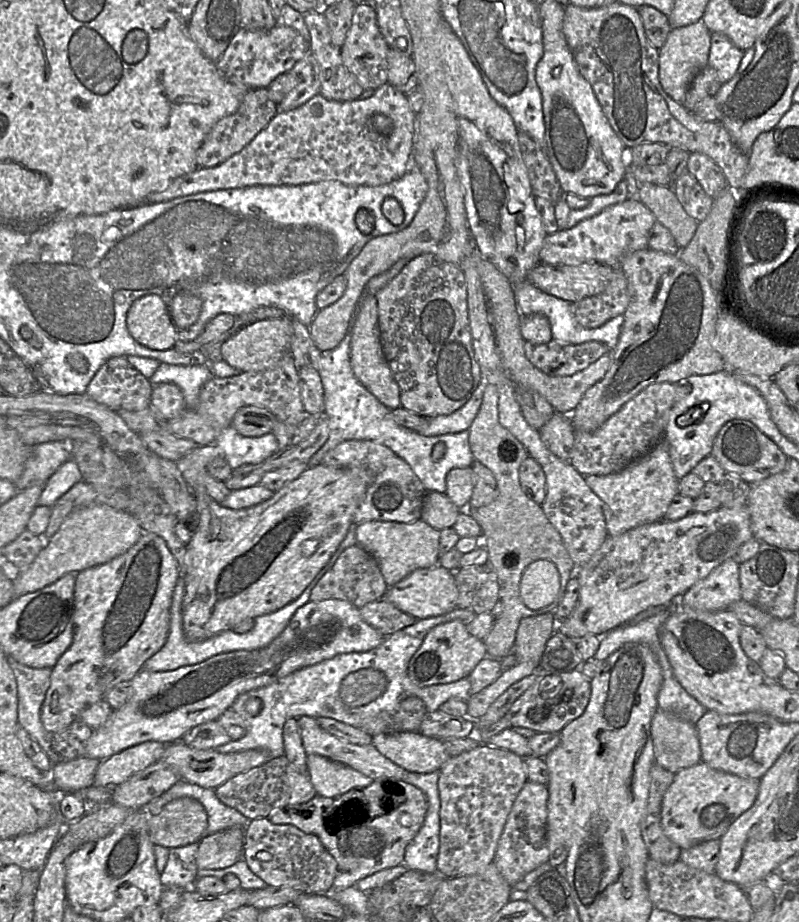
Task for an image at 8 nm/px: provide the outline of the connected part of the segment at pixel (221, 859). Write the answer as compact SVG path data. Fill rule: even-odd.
M233 826L201 839L196 854L198 870L223 869L243 859L245 828Z

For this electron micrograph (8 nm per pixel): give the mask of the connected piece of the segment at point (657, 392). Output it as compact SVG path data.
M686 381L654 383L647 386L596 430L574 430L569 462L583 476L610 475L624 469L647 455L662 438L665 439L665 429L673 405L691 390L690 384Z

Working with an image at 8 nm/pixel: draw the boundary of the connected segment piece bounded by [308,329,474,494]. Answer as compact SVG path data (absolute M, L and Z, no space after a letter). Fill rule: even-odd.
M351 331L347 332L341 343L330 351L323 351L319 356L317 371L324 389L324 415L329 424L327 442L309 460L309 467L322 464L327 451L347 440L370 440L391 449L405 460L419 478L427 491L445 494L446 476L456 468L467 468L474 458L469 444L469 429L452 434L424 436L397 424L391 410L384 406L355 377L350 362ZM437 443L445 444L442 458L434 461L432 451Z

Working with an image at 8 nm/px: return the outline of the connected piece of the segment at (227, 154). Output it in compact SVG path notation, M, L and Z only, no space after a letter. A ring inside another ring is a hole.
M266 87L246 92L237 110L217 121L205 137L196 152L197 167L215 167L240 152L276 114L277 103L269 97Z

